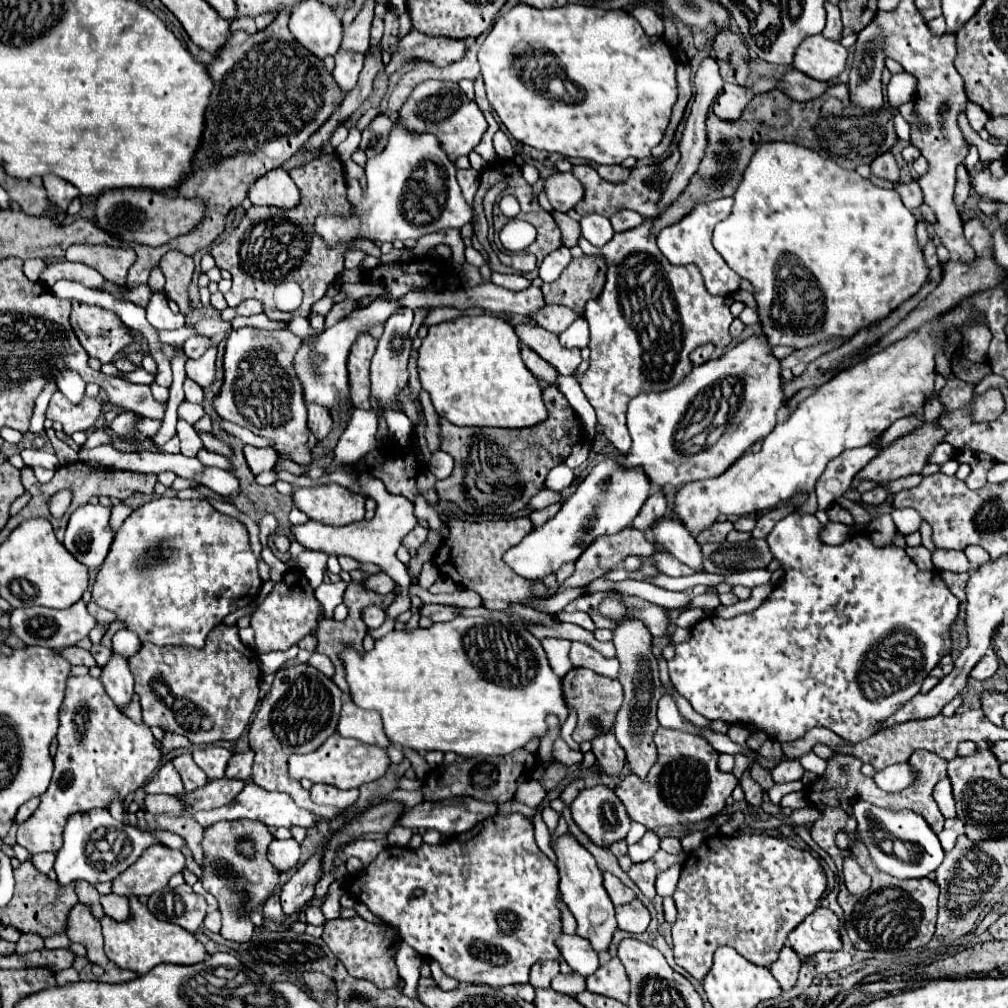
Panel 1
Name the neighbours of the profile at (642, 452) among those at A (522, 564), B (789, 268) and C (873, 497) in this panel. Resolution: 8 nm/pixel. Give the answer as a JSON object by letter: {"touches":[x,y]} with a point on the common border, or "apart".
{"A":{"touches":[639,470]},"B":{"touches":[766,338]},"C":"apart"}

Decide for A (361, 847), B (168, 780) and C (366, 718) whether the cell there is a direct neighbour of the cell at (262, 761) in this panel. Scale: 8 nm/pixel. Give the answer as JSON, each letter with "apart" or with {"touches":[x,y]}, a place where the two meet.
{"A":"apart","B":"apart","C":{"touches":[339,713]}}

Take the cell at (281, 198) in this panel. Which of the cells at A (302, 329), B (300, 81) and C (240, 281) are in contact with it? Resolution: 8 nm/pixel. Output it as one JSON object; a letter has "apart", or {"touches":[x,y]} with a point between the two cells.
{"A":"apart","B":{"touches":[260,177]},"C":{"touches":[285,208]}}

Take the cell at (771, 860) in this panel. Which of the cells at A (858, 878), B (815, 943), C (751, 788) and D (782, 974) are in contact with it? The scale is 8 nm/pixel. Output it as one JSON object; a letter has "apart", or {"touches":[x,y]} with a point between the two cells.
{"A":"apart","B":{"touches":[800,924]},"C":"apart","D":{"touches":[778,956]}}

